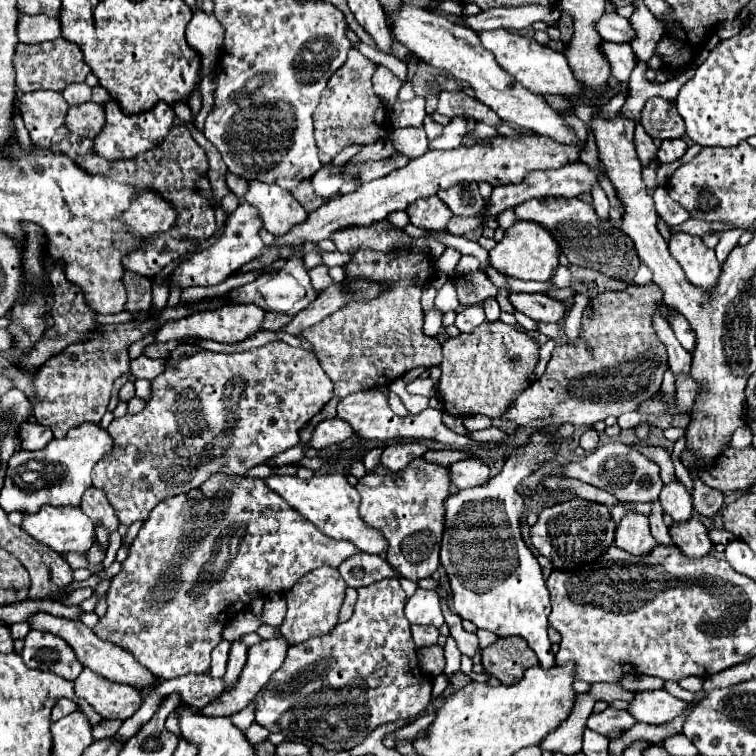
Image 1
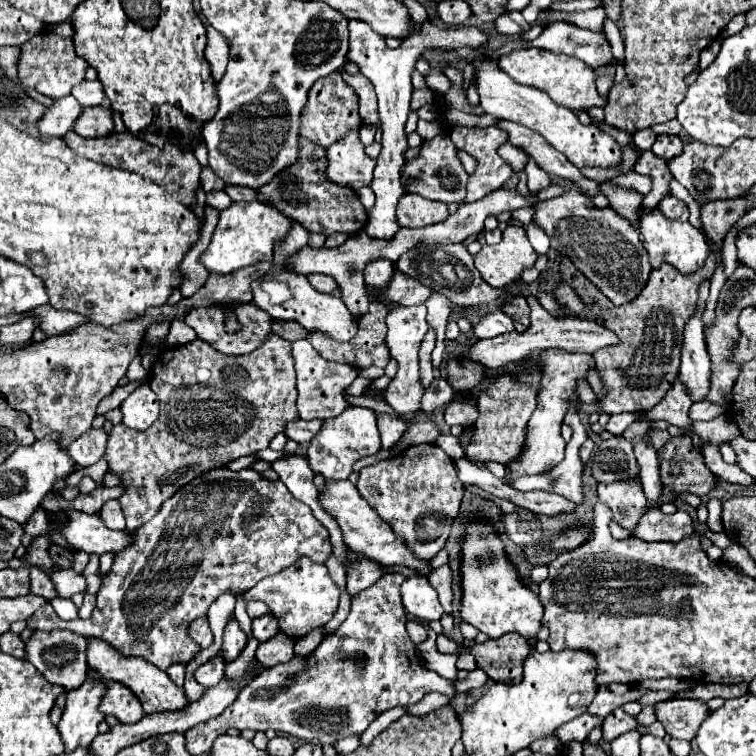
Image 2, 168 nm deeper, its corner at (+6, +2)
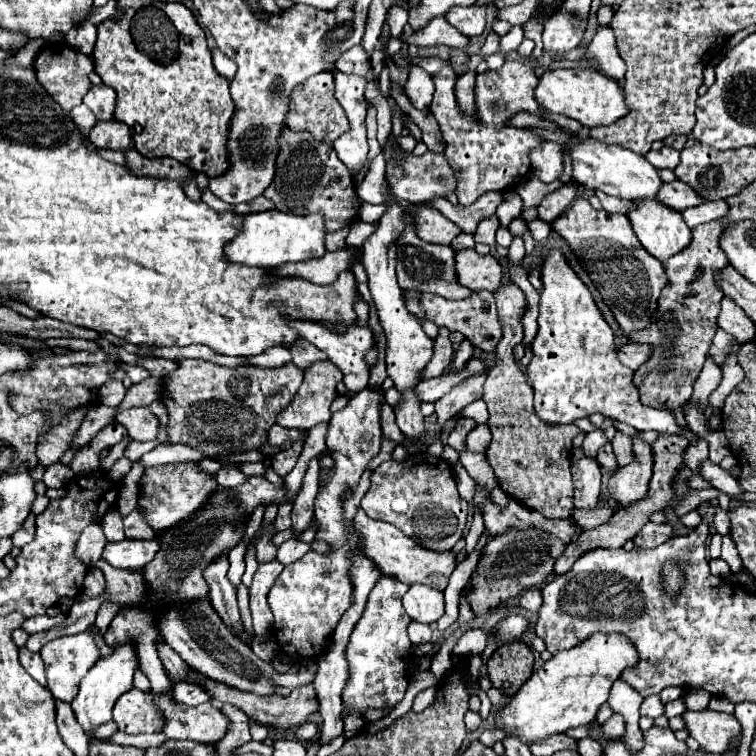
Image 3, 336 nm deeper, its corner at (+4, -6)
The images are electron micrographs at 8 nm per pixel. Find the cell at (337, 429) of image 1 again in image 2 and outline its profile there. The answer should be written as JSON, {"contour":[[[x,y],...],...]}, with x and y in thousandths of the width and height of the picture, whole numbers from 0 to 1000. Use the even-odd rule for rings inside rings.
{"contour":[[[392,556],[392,558],[384,558],[381,563],[378,563],[378,574],[381,574],[381,579],[386,579],[389,585],[410,585],[421,571],[423,571],[423,566],[426,566],[426,561],[429,558],[418,558],[418,556],[410,556],[410,558],[405,558],[405,556]]]}

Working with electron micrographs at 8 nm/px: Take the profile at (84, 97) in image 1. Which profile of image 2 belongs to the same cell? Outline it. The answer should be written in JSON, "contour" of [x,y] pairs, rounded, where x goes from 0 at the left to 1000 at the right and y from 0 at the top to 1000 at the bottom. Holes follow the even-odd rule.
{"contour":[[[111,106],[106,111],[101,111],[95,116],[95,127],[106,135],[106,140],[132,140],[135,132],[138,132],[138,124],[135,124],[135,111],[130,106],[119,108],[119,106]]]}

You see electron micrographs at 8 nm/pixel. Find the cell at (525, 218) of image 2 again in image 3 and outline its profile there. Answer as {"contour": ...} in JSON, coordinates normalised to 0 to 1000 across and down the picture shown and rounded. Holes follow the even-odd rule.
{"contour":[[[757,235],[754,241],[743,243],[735,254],[725,257],[712,272],[712,288],[728,296],[733,288],[738,288],[738,283],[746,283],[749,275],[762,265],[765,249],[767,249],[767,243],[759,241],[759,235]]]}

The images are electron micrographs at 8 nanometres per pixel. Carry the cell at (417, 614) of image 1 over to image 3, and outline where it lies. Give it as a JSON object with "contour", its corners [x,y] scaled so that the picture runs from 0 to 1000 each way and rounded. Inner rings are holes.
{"contour":[[[542,775],[532,796],[537,812],[558,825],[579,823],[587,812],[587,783],[571,775]]]}

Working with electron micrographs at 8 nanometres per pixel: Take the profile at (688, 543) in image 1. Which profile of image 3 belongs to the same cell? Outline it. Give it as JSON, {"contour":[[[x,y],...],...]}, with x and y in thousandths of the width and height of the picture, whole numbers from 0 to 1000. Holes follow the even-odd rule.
{"contour":[[[854,693],[849,696],[849,701],[841,706],[841,712],[836,714],[841,725],[868,725],[873,720],[878,720],[889,706],[889,698],[884,693]]]}

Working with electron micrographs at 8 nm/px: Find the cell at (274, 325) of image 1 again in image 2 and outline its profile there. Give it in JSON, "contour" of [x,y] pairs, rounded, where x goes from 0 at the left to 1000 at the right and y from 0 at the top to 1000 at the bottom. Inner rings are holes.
{"contour":[[[360,423],[360,439],[376,450],[405,447],[405,442],[407,442],[394,426],[365,426],[365,423]]]}

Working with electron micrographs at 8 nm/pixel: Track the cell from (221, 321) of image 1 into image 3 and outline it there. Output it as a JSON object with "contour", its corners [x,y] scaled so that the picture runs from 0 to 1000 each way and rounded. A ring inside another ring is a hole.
{"contour":[[[357,460],[352,463],[347,471],[336,471],[336,474],[328,474],[328,479],[333,479],[336,484],[349,484],[349,487],[368,487],[368,484],[378,484],[381,479],[386,479],[386,471],[384,471],[384,463],[381,460]]]}

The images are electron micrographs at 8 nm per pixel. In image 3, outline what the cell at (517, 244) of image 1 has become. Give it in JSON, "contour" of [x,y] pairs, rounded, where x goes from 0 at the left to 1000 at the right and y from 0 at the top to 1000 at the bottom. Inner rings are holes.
{"contour":[[[624,328],[603,333],[601,354],[606,373],[622,384],[640,381],[651,386],[664,376],[664,365],[667,365],[667,357],[653,339],[648,336],[635,339]]]}

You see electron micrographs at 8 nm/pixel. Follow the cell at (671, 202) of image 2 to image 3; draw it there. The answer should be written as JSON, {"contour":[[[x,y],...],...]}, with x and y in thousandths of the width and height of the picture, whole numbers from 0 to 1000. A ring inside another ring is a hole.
{"contour":[[[950,265],[950,267],[931,267],[926,272],[918,272],[913,278],[905,278],[902,280],[902,288],[905,294],[918,302],[918,299],[926,299],[926,296],[934,296],[934,294],[942,294],[944,288],[952,288],[955,283],[960,283],[963,278],[963,267],[960,265]]]}

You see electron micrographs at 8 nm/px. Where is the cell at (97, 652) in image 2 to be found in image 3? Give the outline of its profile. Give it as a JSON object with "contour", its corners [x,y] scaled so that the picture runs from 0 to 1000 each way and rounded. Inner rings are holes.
{"contour":[[[201,918],[209,937],[220,942],[217,968],[222,976],[233,979],[259,979],[267,984],[291,981],[304,960],[304,952],[294,944],[291,937],[278,929],[265,934],[238,934],[230,923]]]}

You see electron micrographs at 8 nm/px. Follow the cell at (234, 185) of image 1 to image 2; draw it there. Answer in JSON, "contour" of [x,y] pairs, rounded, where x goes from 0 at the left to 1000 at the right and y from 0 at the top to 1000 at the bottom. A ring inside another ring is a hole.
{"contour":[[[299,246],[296,254],[299,254],[307,265],[336,265],[336,262],[339,262],[339,251],[328,249],[328,246]]]}

